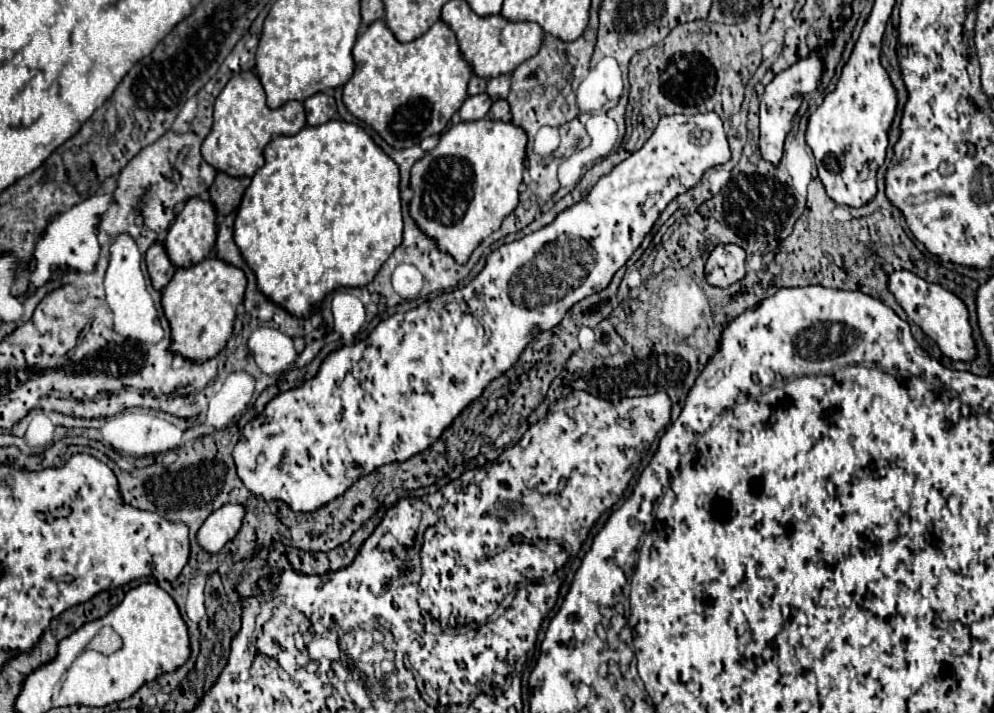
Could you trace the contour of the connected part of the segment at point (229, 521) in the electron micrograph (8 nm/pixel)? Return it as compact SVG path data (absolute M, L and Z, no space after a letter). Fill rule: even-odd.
M225 505L205 519L197 531L197 541L203 551L217 553L221 547L235 537L241 527L245 509L241 505Z

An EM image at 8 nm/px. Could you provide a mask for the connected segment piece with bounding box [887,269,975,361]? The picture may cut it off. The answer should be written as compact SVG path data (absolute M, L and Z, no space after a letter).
M893 271L887 275L887 289L895 295L897 303L903 307L907 317L923 329L925 335L929 335L943 355L955 361L971 361L975 359L975 343L971 337L971 325L969 325L969 315L965 303L955 297L951 291L943 289L937 283L927 283L925 279L917 277L911 271Z

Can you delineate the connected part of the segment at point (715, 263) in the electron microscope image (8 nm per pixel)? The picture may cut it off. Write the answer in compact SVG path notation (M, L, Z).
M717 245L705 261L705 279L715 287L729 287L745 277L745 251L741 247Z

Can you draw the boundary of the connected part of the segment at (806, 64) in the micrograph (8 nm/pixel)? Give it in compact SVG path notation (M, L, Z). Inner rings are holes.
M817 49L813 53L809 53L807 59L791 65L789 69L781 71L779 75L775 75L775 79L765 87L765 93L761 97L761 139L759 139L759 149L765 161L771 163L779 163L781 155L783 155L783 141L787 137L787 133L791 131L791 121L803 101L803 95L807 95L809 91L815 91L819 81L821 81L821 73L823 73L823 63L821 59L825 57L827 49Z

